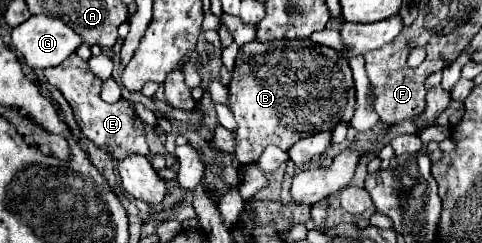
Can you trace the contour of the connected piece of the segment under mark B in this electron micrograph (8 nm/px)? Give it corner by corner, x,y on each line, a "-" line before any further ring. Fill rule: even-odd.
280,40
280,42
250,42
238,52
236,68
230,82
230,108
238,122
236,158
240,164
258,162
268,144
278,144
284,152
302,136
328,132
336,124
350,124
356,110
356,88
348,60
342,60
336,50
314,44
312,40

